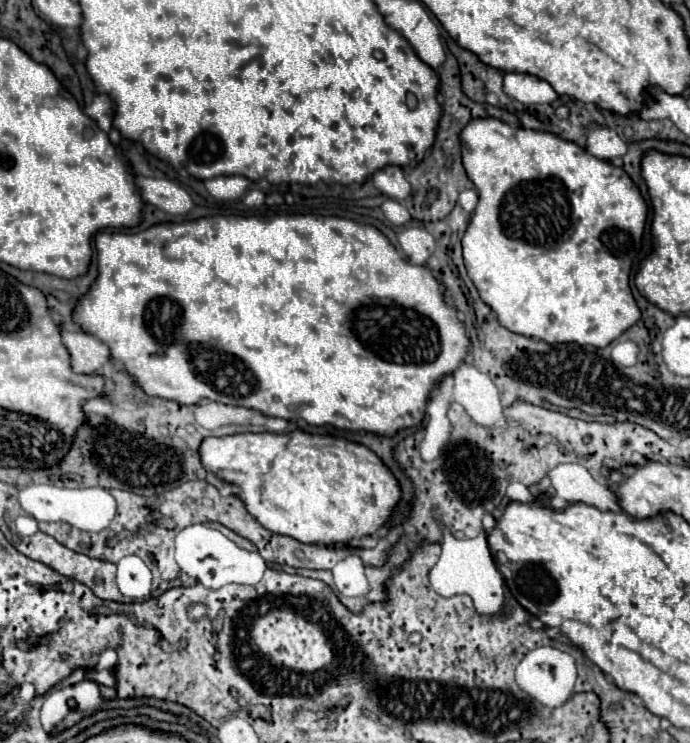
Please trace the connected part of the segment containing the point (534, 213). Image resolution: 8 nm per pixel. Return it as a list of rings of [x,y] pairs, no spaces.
[[[476,118],[472,120],[462,132],[462,162],[466,168],[468,178],[474,182],[480,202],[472,214],[472,220],[468,224],[468,230],[462,238],[462,250],[464,250],[464,264],[468,270],[470,280],[480,292],[480,298],[494,310],[496,318],[504,328],[510,332],[522,334],[522,336],[532,336],[540,338],[548,344],[558,344],[558,342],[574,342],[574,344],[590,344],[596,348],[608,346],[612,340],[616,340],[622,332],[632,328],[642,312],[632,296],[628,278],[632,264],[640,258],[642,254],[642,238],[646,230],[646,218],[648,218],[648,204],[644,202],[638,186],[632,182],[632,178],[622,170],[612,166],[610,162],[598,160],[596,156],[590,156],[582,146],[576,142],[564,140],[552,132],[540,132],[540,130],[526,130],[522,126],[510,126],[506,122],[500,122],[496,118]]]

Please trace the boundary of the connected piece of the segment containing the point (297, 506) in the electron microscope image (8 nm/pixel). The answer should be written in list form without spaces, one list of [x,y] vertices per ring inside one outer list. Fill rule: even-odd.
[[[300,430],[296,432],[288,432],[288,434],[232,434],[232,436],[222,436],[222,438],[206,438],[200,446],[200,458],[206,470],[214,472],[218,478],[222,478],[224,482],[230,482],[234,486],[240,488],[240,498],[244,500],[248,512],[270,532],[278,532],[278,534],[286,534],[296,538],[298,542],[304,544],[322,544],[322,546],[334,546],[334,544],[348,544],[350,540],[360,540],[364,536],[372,536],[376,534],[394,514],[396,504],[402,500],[402,488],[396,480],[396,476],[392,474],[392,470],[366,446],[362,444],[354,444],[348,442],[344,438],[332,438],[332,436],[312,436],[312,434],[304,434]]]

